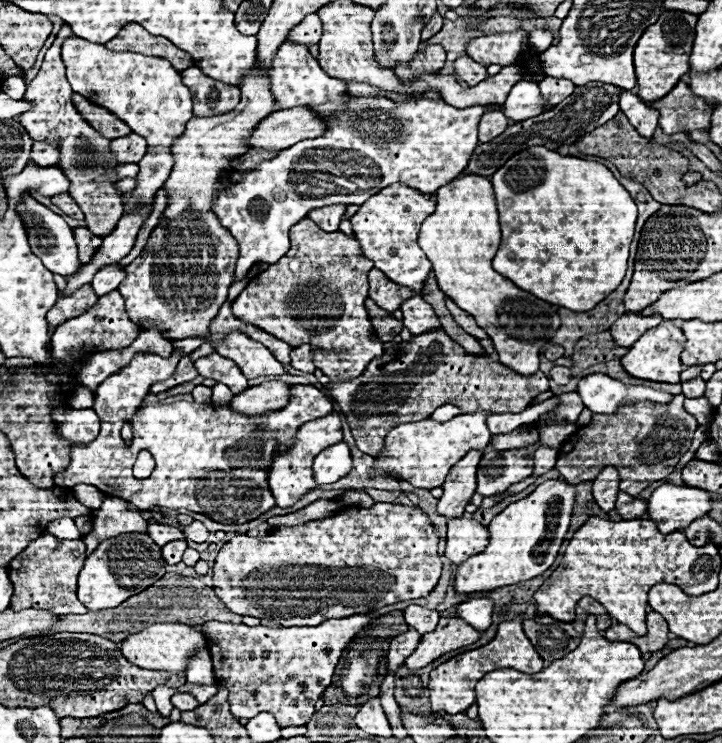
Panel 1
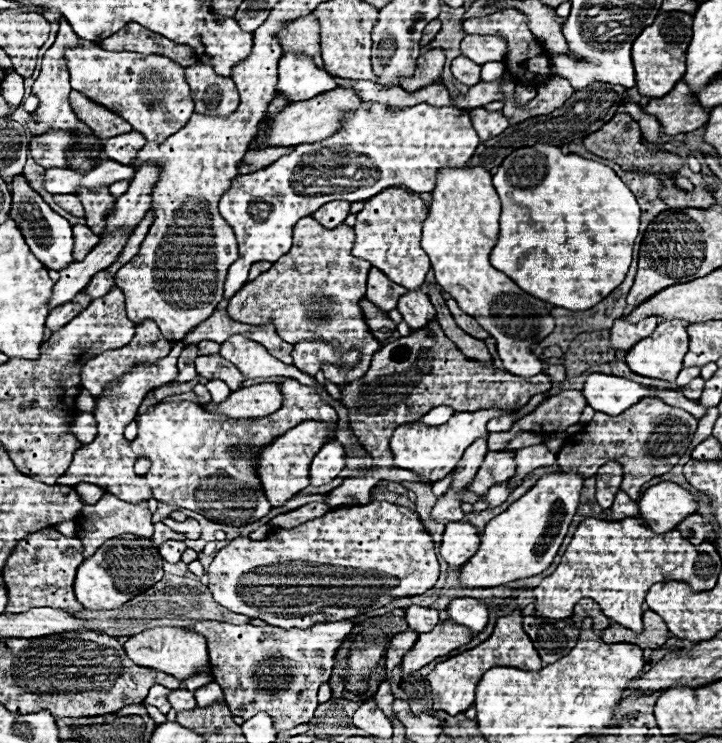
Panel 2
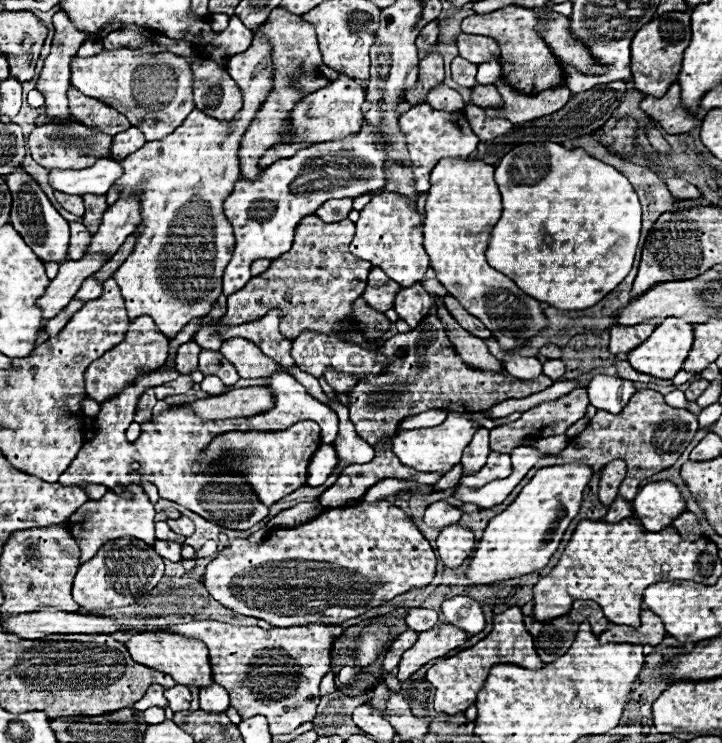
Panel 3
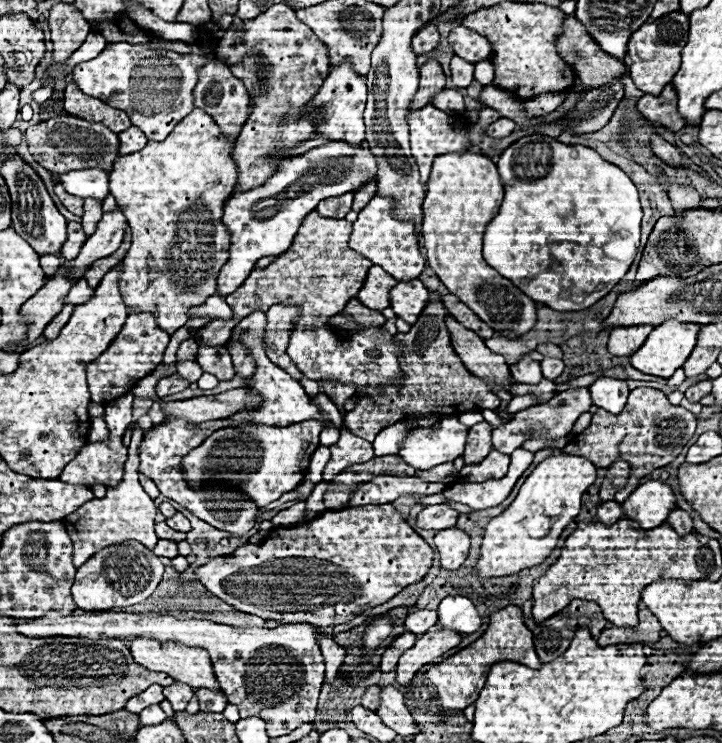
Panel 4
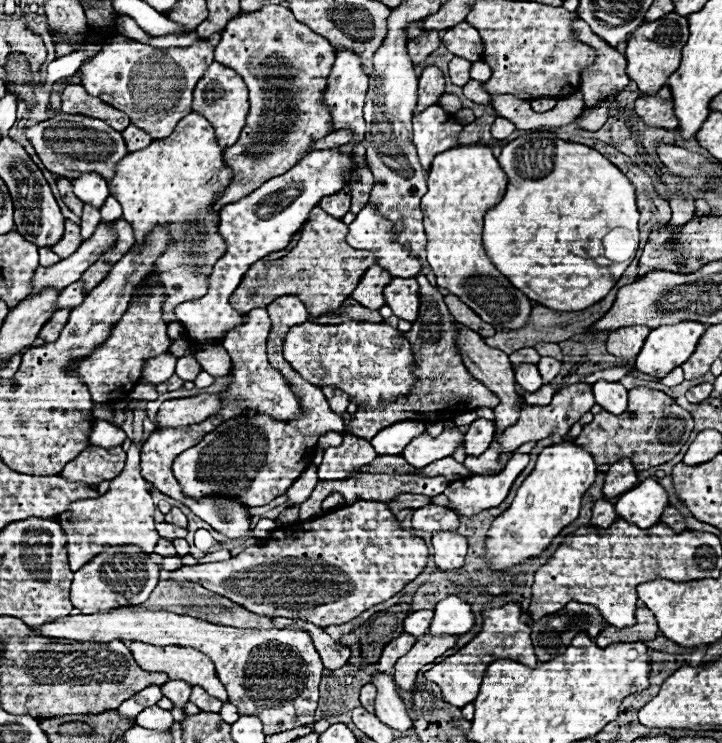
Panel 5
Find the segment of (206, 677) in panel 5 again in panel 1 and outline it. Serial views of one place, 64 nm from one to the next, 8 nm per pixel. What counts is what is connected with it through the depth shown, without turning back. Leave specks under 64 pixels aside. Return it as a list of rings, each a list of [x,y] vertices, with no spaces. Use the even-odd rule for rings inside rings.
[[[160,622],[160,624],[150,624],[138,634],[128,636],[122,644],[120,650],[128,662],[132,662],[138,668],[144,670],[164,670],[164,672],[184,672],[184,666],[200,646],[206,644],[206,638],[202,632],[196,628],[184,624],[184,622]]]

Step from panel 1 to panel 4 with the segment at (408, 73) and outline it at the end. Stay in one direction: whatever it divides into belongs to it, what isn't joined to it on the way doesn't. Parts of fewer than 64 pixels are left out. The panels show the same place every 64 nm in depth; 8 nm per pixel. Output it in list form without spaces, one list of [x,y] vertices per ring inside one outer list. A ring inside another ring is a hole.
[[[428,60],[422,68],[420,68],[420,88],[416,90],[414,98],[412,98],[412,104],[410,104],[410,110],[418,110],[420,106],[426,106],[430,104],[430,98],[444,90],[444,82],[446,82],[446,76],[442,72],[442,66],[440,62],[436,60]]]

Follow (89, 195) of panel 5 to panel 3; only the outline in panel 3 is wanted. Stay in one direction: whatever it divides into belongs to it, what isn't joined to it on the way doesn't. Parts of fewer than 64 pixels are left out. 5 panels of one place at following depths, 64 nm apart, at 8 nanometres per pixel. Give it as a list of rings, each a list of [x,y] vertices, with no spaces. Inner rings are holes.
[[[100,158],[94,166],[84,170],[50,170],[48,182],[52,190],[64,194],[106,194],[122,174],[124,170],[116,160]]]

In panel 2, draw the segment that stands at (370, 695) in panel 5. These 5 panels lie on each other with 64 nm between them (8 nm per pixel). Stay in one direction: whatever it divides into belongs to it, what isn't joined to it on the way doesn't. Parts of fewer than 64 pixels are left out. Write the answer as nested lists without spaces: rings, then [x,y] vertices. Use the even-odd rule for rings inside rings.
[[[382,682],[380,688],[378,688],[378,694],[374,696],[374,700],[378,702],[378,706],[382,708],[382,712],[394,720],[394,712],[392,712],[392,704],[394,704],[394,696],[392,696],[392,690],[390,690],[390,682]]]

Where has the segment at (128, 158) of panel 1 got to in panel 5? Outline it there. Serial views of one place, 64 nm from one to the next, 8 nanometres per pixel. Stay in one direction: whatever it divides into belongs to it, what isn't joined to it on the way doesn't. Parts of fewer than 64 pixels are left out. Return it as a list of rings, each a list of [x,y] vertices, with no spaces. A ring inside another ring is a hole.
[[[132,124],[128,126],[128,130],[122,132],[122,136],[124,136],[124,142],[126,142],[128,152],[142,150],[144,146],[148,146],[148,142],[152,142],[152,138],[148,138],[148,134],[144,130],[140,130],[140,128],[132,126]]]

